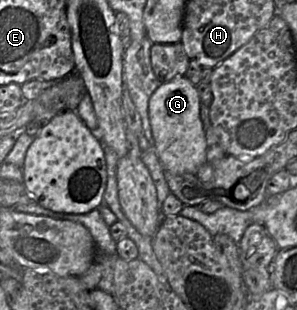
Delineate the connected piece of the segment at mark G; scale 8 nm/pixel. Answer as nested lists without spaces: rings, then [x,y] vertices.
[[[185,75],[162,82],[149,99],[148,111],[155,152],[163,168],[175,174],[196,174],[199,167],[207,162],[207,144],[196,85]]]

